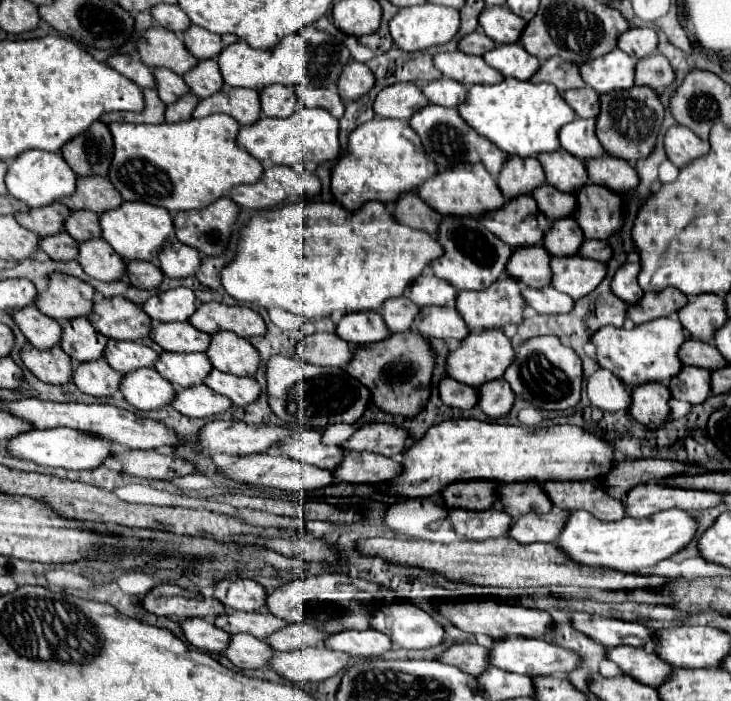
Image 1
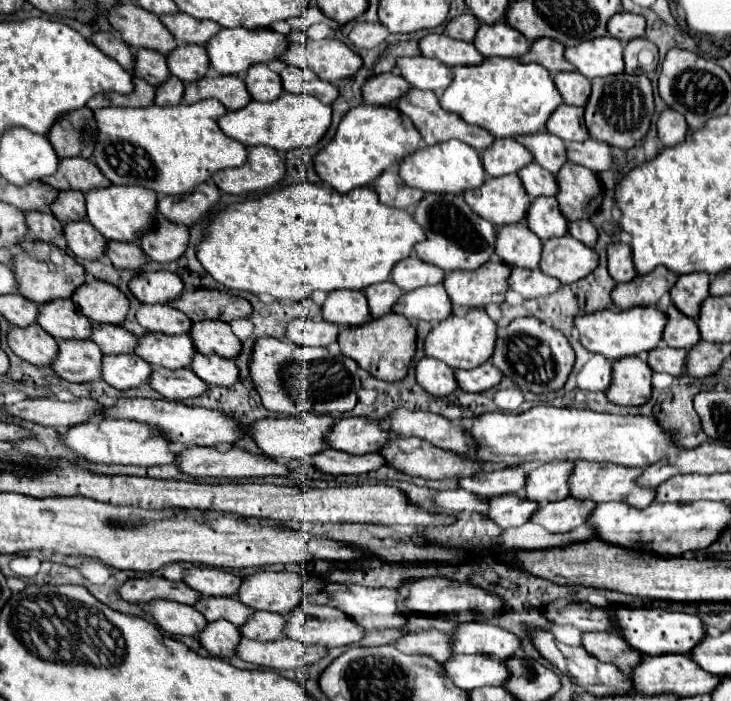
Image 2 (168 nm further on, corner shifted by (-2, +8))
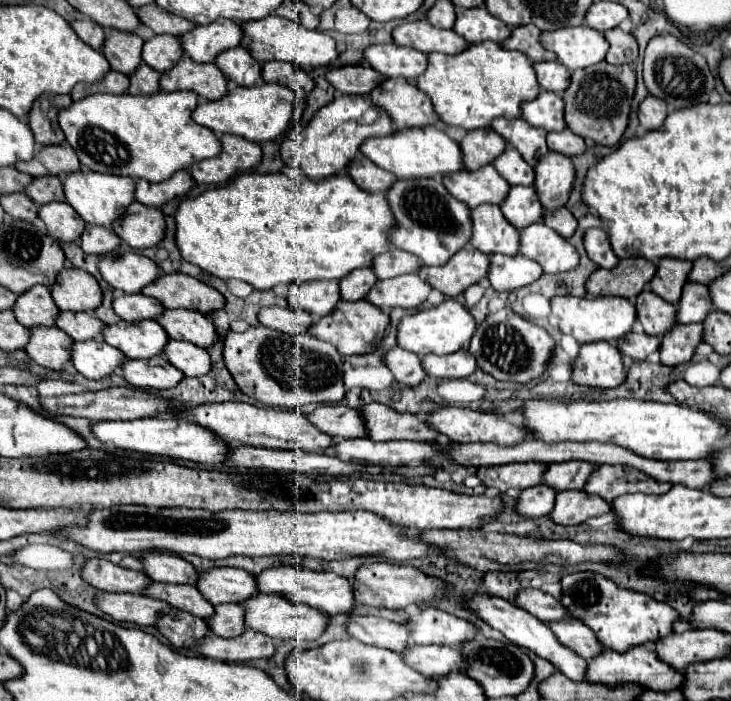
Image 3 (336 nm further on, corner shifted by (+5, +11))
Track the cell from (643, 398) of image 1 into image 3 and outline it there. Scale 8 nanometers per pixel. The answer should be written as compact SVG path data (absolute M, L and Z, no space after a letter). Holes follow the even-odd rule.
M593 342L581 346L573 368L573 380L577 384L589 388L617 388L625 382L625 376L623 354L615 344Z

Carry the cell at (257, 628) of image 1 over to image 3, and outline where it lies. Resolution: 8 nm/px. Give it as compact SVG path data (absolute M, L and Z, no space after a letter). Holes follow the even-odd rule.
M153 582L153 586L149 586L149 590L145 594L153 596L157 600L163 600L177 610L189 612L189 614L205 618L205 620L207 620L207 616L213 616L213 606L205 600L205 596L199 594L199 590L195 586Z

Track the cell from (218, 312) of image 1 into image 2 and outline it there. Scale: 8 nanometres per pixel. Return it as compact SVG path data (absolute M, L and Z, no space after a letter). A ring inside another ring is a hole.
M186 289L178 299L170 301L170 305L186 313L190 321L218 319L230 323L250 315L250 303L246 299L216 289Z

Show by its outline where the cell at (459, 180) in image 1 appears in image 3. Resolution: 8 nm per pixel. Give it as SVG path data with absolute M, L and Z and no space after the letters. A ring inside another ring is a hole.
M425 126L425 128L409 128L395 132L395 136L385 138L369 138L361 146L361 152L373 160L379 168L393 172L399 180L415 180L415 178L435 178L449 176L463 170L463 154L457 142L453 142L441 128Z

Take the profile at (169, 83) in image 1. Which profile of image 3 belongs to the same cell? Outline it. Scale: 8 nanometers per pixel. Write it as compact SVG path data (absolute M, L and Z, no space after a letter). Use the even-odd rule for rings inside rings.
M109 32L101 52L109 60L111 70L133 74L143 64L141 48L143 48L143 40L137 34Z

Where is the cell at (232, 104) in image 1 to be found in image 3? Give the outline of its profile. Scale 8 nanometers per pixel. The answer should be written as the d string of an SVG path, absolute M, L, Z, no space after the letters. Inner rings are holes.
M183 58L175 68L161 74L161 90L191 90L205 100L219 100L229 92L229 82L215 64L197 64Z

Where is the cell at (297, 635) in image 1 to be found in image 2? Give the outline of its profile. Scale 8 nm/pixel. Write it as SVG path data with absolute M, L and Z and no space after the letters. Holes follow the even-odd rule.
M254 611L244 625L240 625L240 635L246 639L256 639L256 641L274 641L284 635L280 635L280 627L284 627L284 615L278 613L268 613L268 611Z

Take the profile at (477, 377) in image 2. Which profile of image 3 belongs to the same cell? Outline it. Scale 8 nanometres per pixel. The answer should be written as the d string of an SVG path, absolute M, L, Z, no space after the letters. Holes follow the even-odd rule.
M463 348L449 356L423 356L423 368L429 376L459 380L469 378L477 370L477 360L467 348Z

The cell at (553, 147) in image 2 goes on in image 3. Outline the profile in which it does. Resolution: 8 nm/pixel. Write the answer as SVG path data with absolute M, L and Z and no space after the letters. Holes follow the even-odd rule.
M501 118L493 120L493 130L499 132L509 142L509 146L513 146L531 166L535 166L537 160L545 156L547 132L543 128L535 128L527 124L523 118L517 120Z

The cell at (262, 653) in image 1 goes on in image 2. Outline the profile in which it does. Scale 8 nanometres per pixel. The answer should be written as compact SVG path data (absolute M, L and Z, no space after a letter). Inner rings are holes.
M212 621L196 635L200 645L214 657L230 657L234 655L236 643L240 641L238 627L232 627L228 621Z

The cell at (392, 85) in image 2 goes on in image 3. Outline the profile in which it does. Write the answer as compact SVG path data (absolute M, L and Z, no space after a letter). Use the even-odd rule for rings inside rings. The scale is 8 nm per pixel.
M347 66L347 68L335 68L327 74L329 82L345 94L357 94L367 96L373 88L377 88L377 82L381 82L381 74L373 72L369 66Z

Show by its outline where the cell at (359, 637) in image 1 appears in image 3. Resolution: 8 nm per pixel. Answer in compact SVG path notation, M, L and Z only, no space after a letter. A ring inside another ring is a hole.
M255 594L253 598L245 600L241 606L245 606L245 624L251 630L263 632L271 636L273 640L317 640L329 626L329 616L319 612L313 606L307 604L293 604L287 602L283 596L273 596L273 594Z

